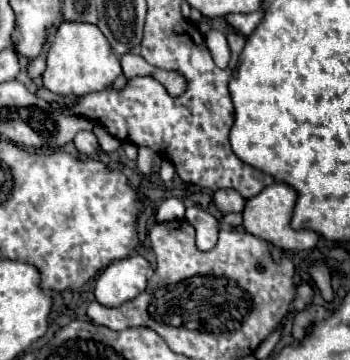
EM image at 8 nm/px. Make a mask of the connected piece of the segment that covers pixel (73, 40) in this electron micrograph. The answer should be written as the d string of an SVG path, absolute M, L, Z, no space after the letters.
M61 23L47 53L47 69L43 73L43 87L55 95L81 97L103 91L121 75L117 55L111 51L103 33L89 23Z

